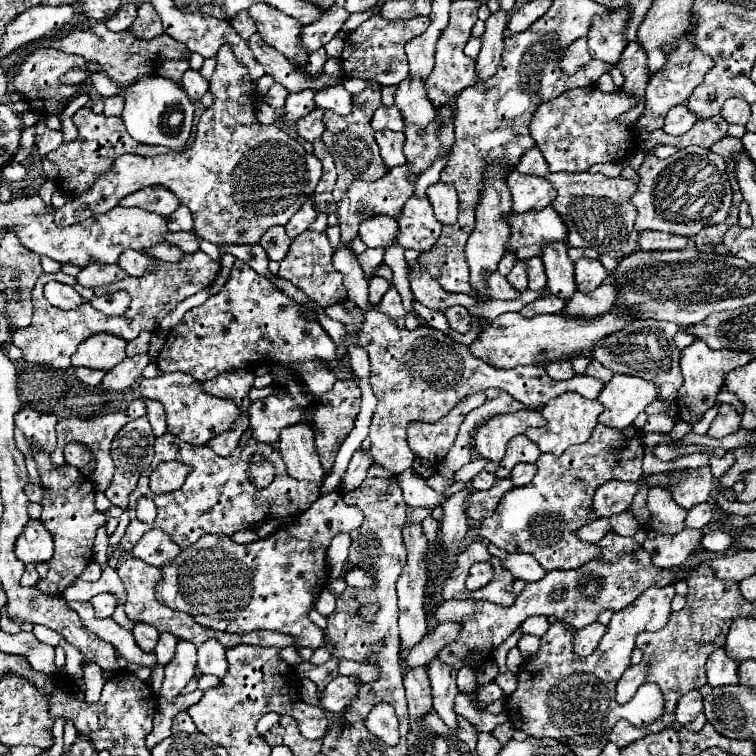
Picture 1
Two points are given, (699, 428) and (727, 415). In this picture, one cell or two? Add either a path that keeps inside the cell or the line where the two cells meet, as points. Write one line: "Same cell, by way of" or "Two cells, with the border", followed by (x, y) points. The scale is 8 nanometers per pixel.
Two cells, with the border (707, 434), (712, 422), (714, 421), (714, 418), (718, 415), (718, 408), (720, 408), (719, 403)

